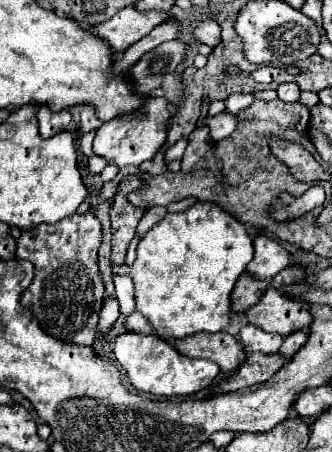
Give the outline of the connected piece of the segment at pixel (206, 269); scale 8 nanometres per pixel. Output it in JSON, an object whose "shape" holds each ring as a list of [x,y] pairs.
{"shape":[[[195,203],[187,211],[167,213],[163,221],[149,229],[137,245],[137,259],[131,267],[111,265],[113,275],[129,275],[135,283],[137,311],[141,311],[153,325],[157,335],[181,339],[199,331],[217,333],[229,325],[231,319],[231,291],[239,275],[253,259],[253,241],[241,221],[223,211],[215,203]]]}

